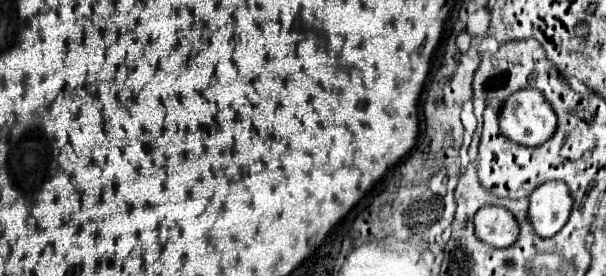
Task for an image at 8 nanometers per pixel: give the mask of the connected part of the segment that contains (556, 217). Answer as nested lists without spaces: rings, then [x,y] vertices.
[[[547,182],[529,196],[529,222],[541,238],[551,238],[567,224],[571,208],[569,186],[565,182]]]

